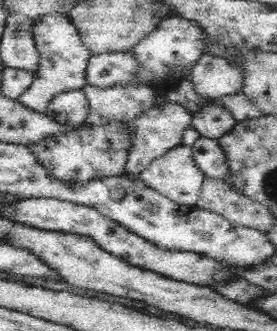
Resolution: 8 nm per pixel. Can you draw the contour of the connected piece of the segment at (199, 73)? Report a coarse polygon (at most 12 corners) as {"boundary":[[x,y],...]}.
{"boundary":[[204,54],[190,78],[200,98],[243,93],[245,69]]}

